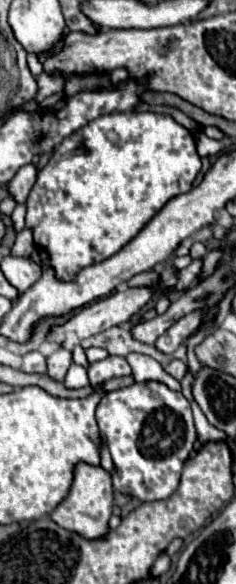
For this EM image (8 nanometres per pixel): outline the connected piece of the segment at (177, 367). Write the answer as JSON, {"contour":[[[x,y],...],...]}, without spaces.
{"contour":[[[172,360],[164,370],[166,370],[170,376],[174,376],[176,380],[182,380],[182,376],[186,374],[186,362],[182,362],[182,360]]]}

